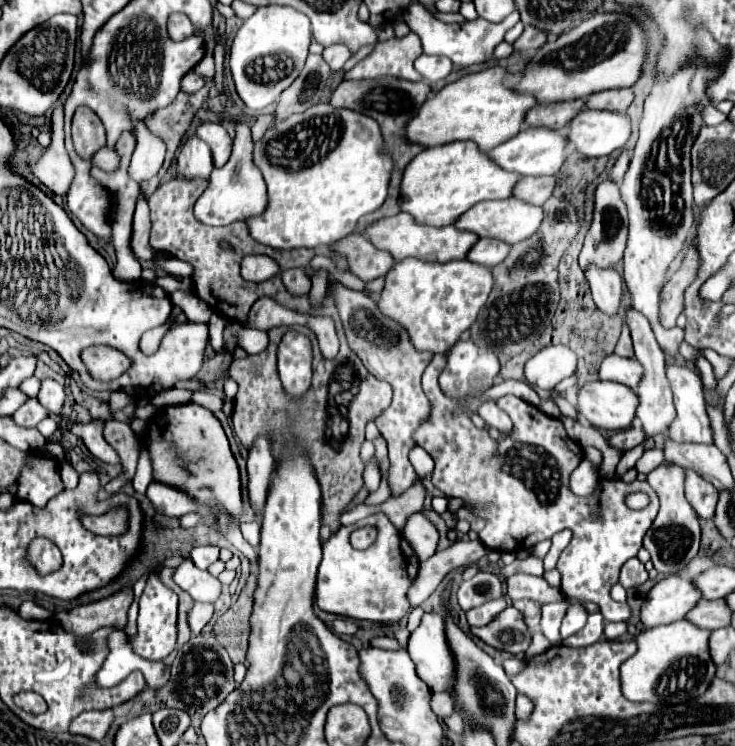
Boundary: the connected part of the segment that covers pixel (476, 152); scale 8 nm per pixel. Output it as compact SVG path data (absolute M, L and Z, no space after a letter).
M452 141L428 147L410 161L400 185L400 209L410 213L418 225L452 225L472 205L488 199L508 199L518 181L516 173L508 173L494 165L484 151L472 141Z

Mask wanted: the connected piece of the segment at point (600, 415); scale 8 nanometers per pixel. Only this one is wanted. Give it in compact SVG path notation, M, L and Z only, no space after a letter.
M592 381L578 391L578 411L584 419L600 429L622 431L632 425L634 413L638 409L638 395L612 381Z

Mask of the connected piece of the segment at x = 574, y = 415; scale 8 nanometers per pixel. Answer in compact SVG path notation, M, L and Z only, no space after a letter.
M554 397L554 401L556 401L556 405L560 407L562 415L566 415L566 417L570 417L570 419L574 419L574 421L580 421L578 411L576 411L576 407L574 407L572 403L568 403L564 397Z

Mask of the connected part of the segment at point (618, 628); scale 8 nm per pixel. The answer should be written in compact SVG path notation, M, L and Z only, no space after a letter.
M606 623L604 625L604 635L606 639L618 639L626 633L626 623Z

